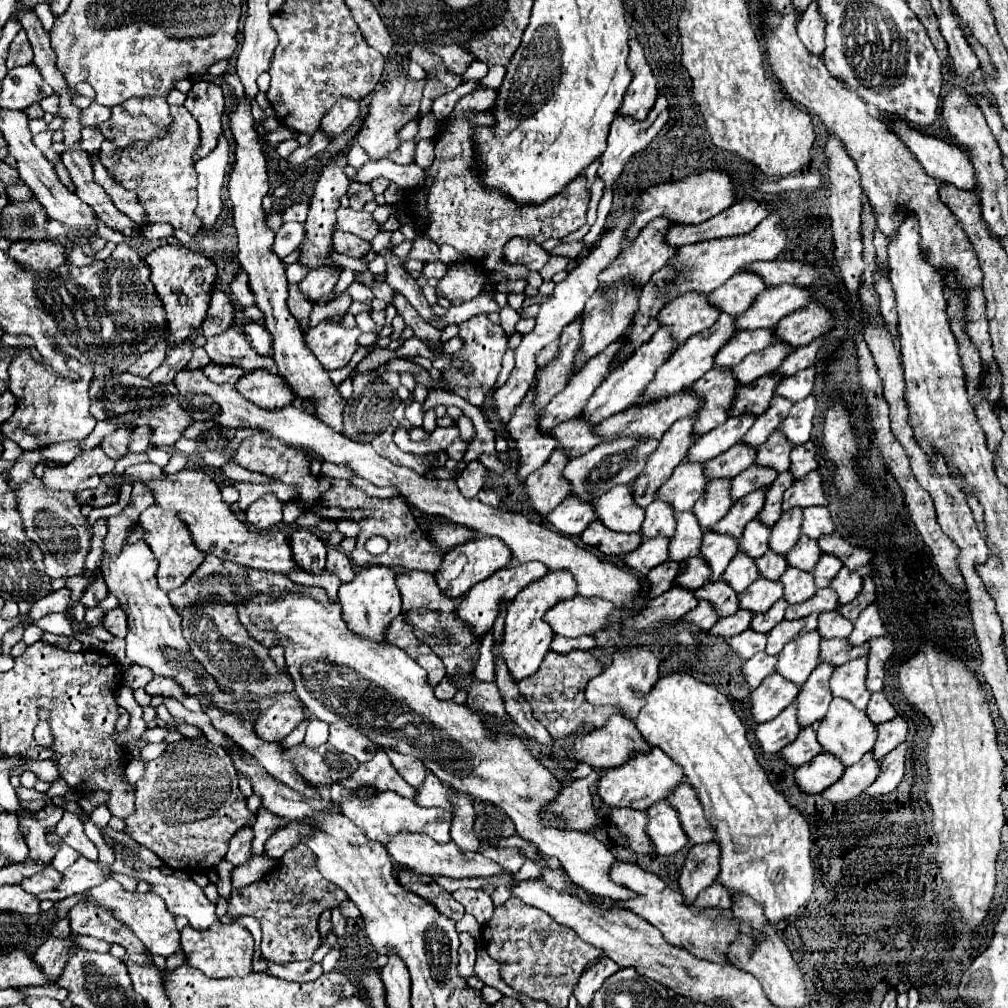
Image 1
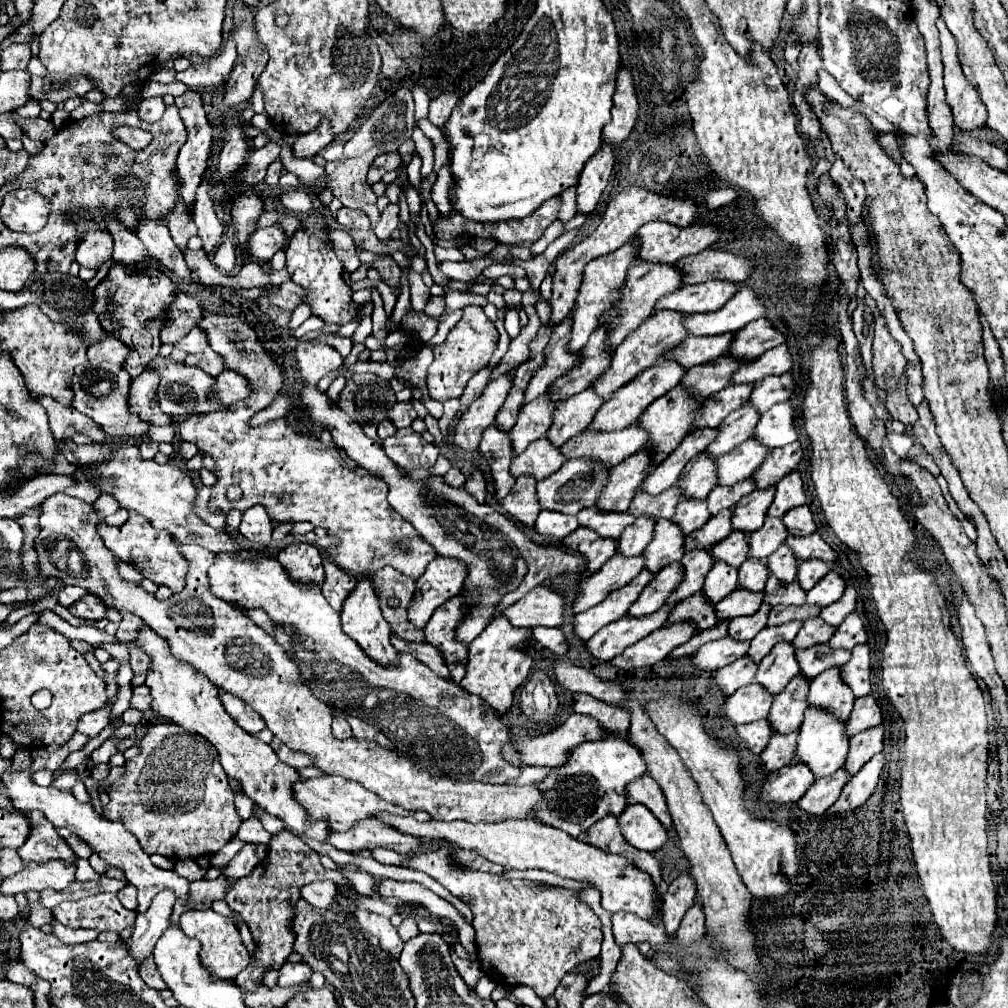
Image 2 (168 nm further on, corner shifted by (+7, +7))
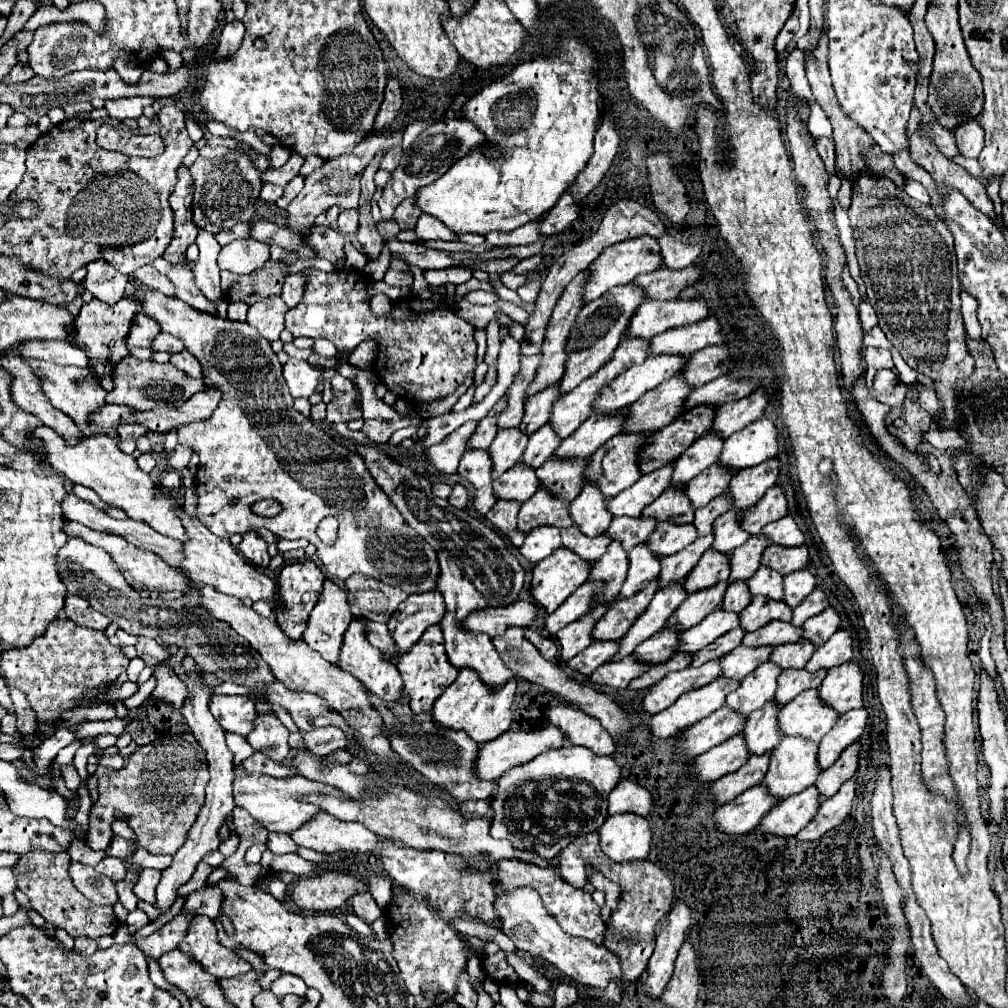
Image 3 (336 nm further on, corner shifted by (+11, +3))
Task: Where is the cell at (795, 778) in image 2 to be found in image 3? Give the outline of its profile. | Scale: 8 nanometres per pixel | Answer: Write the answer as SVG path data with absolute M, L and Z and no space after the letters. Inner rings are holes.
M761 784L753 786L713 812L715 828L723 834L747 834L775 804L775 800L769 800L769 796L765 796L765 788L761 788Z

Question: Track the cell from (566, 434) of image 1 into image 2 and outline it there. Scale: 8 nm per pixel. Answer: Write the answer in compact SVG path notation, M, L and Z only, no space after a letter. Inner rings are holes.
M543 436L533 444L529 444L527 450L513 460L511 472L513 476L531 474L537 480L543 480L545 476L557 472L563 466L563 462L565 456L561 452L561 446L553 446L553 442L547 436Z

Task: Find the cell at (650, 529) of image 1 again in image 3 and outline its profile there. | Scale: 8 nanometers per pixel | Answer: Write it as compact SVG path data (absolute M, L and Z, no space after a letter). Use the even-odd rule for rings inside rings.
M611 542L605 556L591 566L591 574L589 580L593 582L605 582L605 590L601 592L601 596L593 598L593 606L597 604L607 604L613 602L625 582L625 572L629 568L629 560L627 560L627 552L621 548L621 544Z

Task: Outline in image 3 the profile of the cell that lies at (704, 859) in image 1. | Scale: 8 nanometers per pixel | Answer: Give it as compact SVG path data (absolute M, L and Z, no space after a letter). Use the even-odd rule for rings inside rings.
M677 902L673 912L657 924L657 946L649 960L649 976L645 982L645 994L651 1000L659 1000L667 982L673 976L673 964L679 954L681 944L685 942L687 928L691 922L691 910L685 902Z

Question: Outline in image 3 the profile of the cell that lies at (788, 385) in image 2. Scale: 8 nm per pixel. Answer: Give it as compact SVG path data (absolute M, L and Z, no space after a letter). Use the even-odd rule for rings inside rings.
M763 390L753 392L751 396L737 400L733 404L723 404L715 410L711 432L725 440L725 436L731 436L733 432L739 432L753 420L759 420L767 406L767 394Z

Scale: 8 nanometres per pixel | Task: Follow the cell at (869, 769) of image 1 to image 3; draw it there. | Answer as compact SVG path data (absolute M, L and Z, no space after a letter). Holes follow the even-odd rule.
M807 788L797 796L789 796L775 804L759 822L761 834L773 836L797 836L801 828L815 816L819 808L821 796L817 796L815 788Z

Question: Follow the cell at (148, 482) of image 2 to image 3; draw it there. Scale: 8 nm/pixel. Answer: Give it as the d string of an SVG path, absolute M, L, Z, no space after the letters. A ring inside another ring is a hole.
M37 426L31 432L31 438L43 442L39 448L43 458L57 472L69 476L73 484L81 484L85 488L95 490L103 502L125 510L127 516L133 520L147 522L159 534L175 538L175 540L185 540L185 530L181 528L181 520L173 516L173 508L177 508L177 500L165 494L157 496L155 494L157 486L153 484L151 476L137 468L137 460L133 456L123 454L119 450L115 438L107 434L93 434L93 436L83 436L79 444L71 446L53 428L47 428L47 426Z

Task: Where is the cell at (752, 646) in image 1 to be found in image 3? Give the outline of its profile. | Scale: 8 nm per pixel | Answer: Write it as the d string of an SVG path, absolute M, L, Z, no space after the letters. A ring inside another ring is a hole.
M711 660L709 664L703 664L701 668L685 668L679 672L671 672L661 682L653 684L645 696L643 696L643 712L657 714L665 708L669 708L681 694L697 690L709 682L713 682L721 672L719 660Z

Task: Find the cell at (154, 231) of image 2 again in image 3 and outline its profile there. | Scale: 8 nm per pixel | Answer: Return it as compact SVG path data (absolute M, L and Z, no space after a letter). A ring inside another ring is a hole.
M157 258L153 262L153 268L161 274L165 274L177 288L177 298L181 298L183 302L187 302L189 306L193 306L199 312L207 312L207 314L217 314L217 306L209 300L205 300L205 296L201 296L201 290L195 286L193 280L193 272L189 266L185 268L173 268L173 264L165 264L163 258Z

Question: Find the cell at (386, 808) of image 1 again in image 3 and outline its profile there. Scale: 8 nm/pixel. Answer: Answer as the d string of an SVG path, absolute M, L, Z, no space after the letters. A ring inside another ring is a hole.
M235 772L235 780L233 780L235 806L247 810L269 832L289 834L293 830L301 828L301 824L305 824L305 820L309 820L317 812L321 812L315 804L299 800L301 796L309 796L313 792L331 792L335 796L343 796L341 790L333 790L327 784L307 780L299 774L291 774L291 776L285 776L285 778L271 778L271 776L259 774L259 772L257 774L239 774L239 772Z

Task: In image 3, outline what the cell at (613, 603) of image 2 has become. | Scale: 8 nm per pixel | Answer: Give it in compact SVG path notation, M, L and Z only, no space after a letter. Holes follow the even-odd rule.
M601 604L597 608L591 608L581 620L561 628L561 632L557 632L557 642L561 646L561 656L559 660L561 662L567 662L571 660L573 656L577 656L579 652L583 652L591 642L591 630L593 630L593 624L603 616L603 612L607 612L609 604Z

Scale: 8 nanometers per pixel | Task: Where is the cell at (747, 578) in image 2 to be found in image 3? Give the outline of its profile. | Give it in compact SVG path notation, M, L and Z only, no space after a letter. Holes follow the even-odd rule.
M731 582L729 588L727 588L727 594L721 602L721 610L727 610L727 612L741 612L747 604L751 602L751 596L749 596L749 590L745 588L745 582Z

